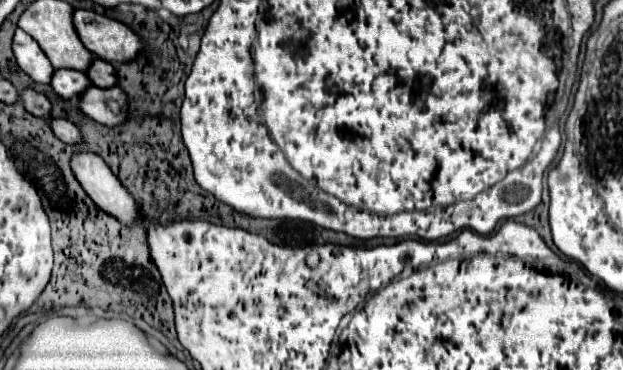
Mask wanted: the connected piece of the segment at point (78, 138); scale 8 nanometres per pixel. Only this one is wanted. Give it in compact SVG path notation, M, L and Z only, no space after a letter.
M50 118L50 124L52 124L56 136L58 136L62 142L66 142L66 144L80 144L80 142L84 140L82 134L80 134L80 130L78 130L72 122L68 122L68 120Z

